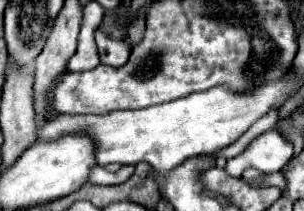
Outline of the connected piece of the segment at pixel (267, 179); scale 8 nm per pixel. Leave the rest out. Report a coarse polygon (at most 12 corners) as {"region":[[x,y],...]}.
{"region":[[280,172],[268,174],[255,185],[279,186],[286,191],[286,180]]}

